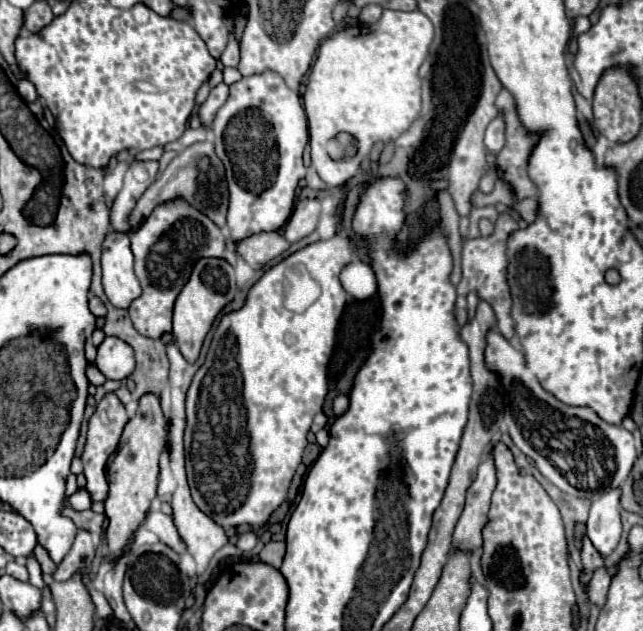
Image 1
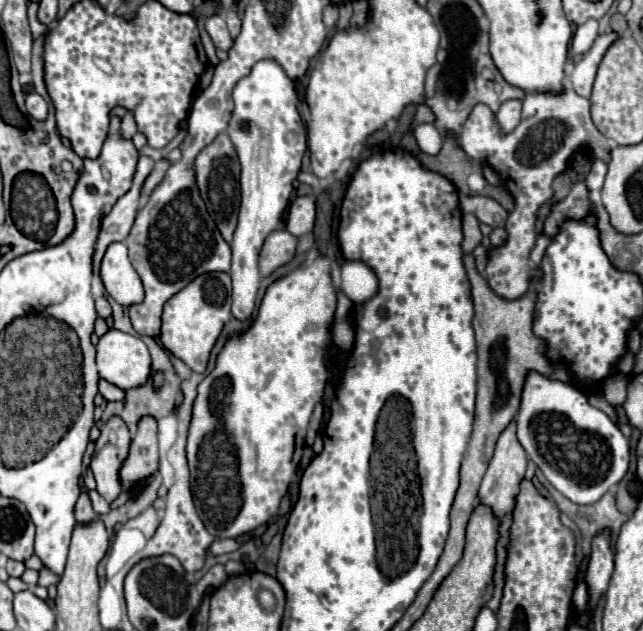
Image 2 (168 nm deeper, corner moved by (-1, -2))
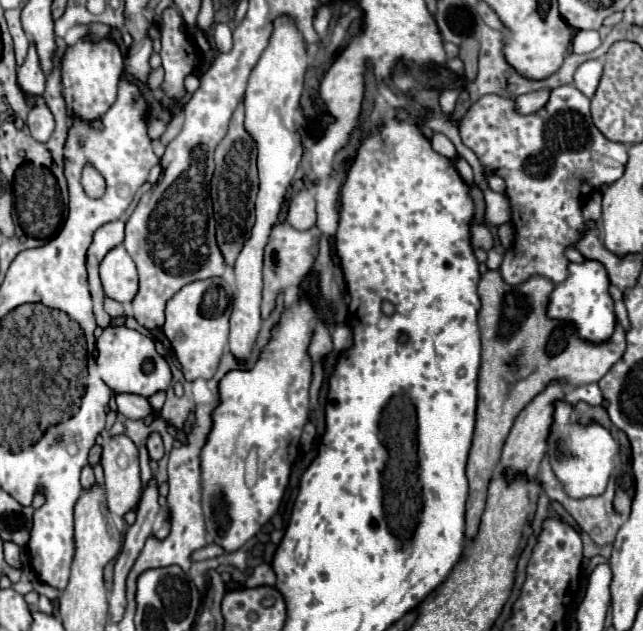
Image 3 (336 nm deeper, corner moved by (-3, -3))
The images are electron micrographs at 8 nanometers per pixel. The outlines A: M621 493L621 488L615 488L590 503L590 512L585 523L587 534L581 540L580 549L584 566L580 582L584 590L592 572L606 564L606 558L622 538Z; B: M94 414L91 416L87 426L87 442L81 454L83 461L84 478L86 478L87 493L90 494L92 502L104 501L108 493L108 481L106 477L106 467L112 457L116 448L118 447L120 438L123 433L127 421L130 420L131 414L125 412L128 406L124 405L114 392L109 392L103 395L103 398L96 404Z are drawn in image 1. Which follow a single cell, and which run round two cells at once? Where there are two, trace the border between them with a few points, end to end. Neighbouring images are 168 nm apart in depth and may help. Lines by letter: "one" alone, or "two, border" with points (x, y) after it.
A: two, border (585, 535), (594, 547), (605, 559)
B: one

